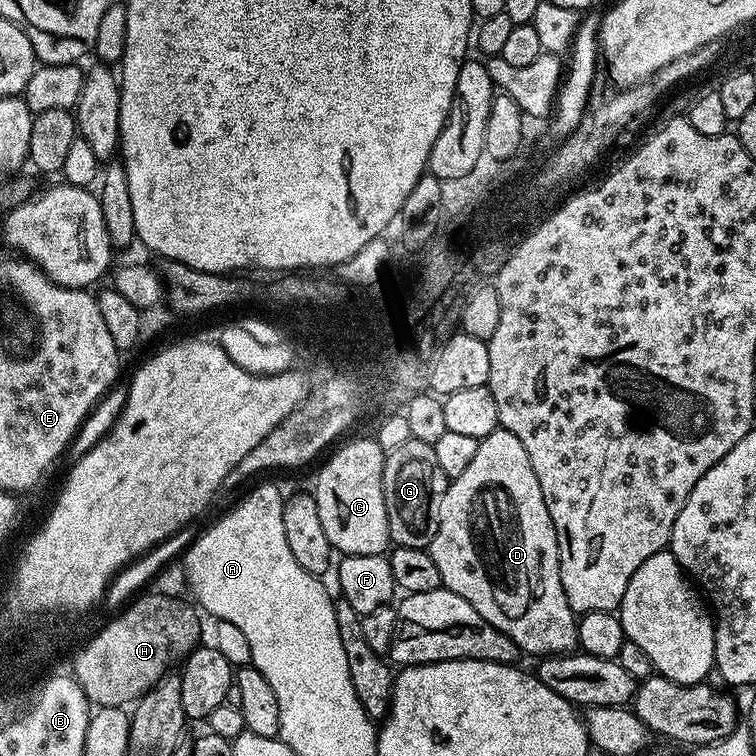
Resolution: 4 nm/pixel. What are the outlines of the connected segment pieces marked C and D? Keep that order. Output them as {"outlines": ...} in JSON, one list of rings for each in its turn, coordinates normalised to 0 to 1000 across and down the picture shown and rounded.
{"outlines":[[[[497,579],[466,582],[455,587],[418,630],[415,655],[426,701],[446,731],[508,733],[515,729],[513,681],[508,663],[508,606],[511,598]]],[[[660,565],[635,583],[616,623],[597,631],[590,653],[585,653],[585,669],[579,669],[579,685],[579,706],[574,706],[563,728],[574,738],[574,749],[579,749],[586,776],[616,791],[643,823],[673,841],[689,864],[718,870],[749,868],[767,857],[765,815],[749,791],[749,780],[743,780],[733,690],[728,675],[722,675],[712,627],[701,616],[701,601],[680,574]]]]}

